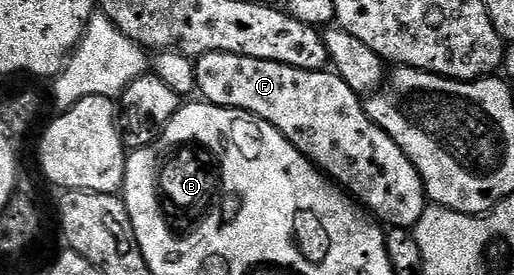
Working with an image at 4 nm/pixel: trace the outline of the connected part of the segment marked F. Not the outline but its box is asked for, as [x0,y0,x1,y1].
[194,53,428,230]

